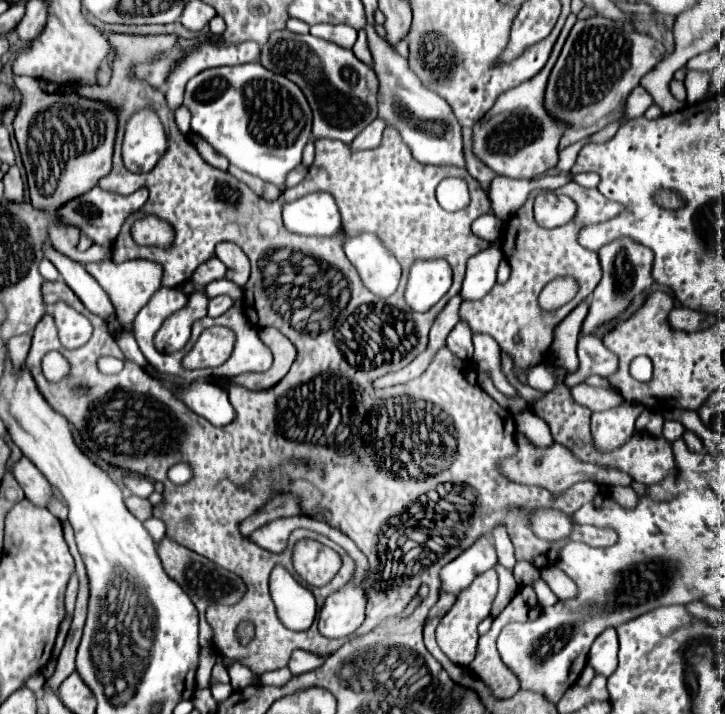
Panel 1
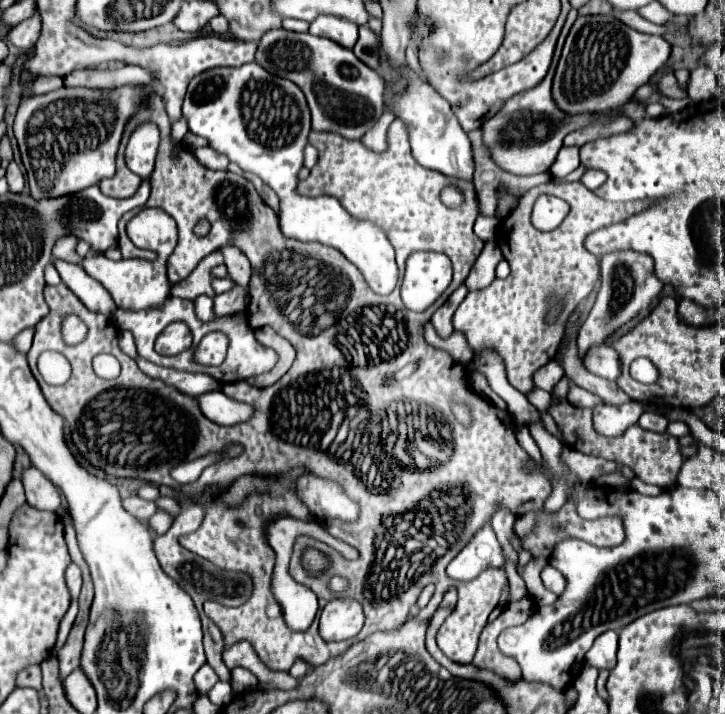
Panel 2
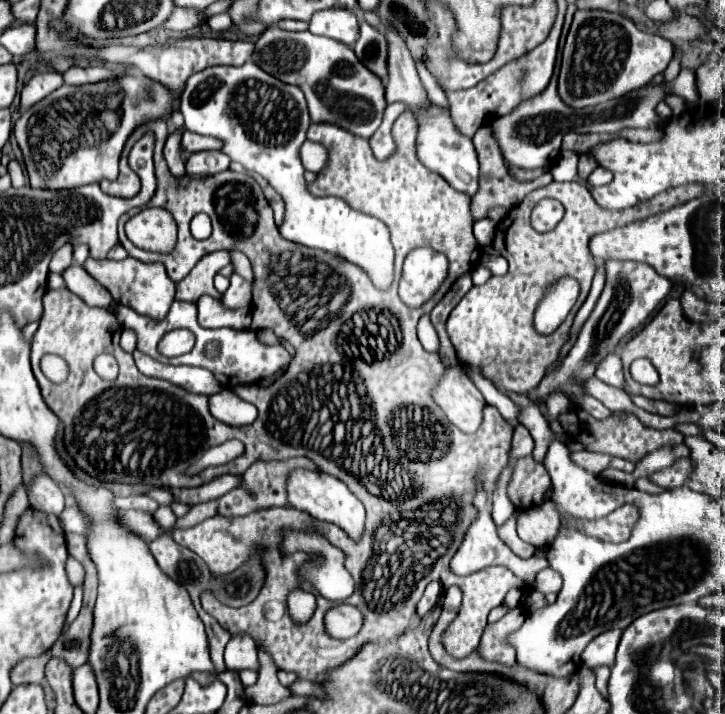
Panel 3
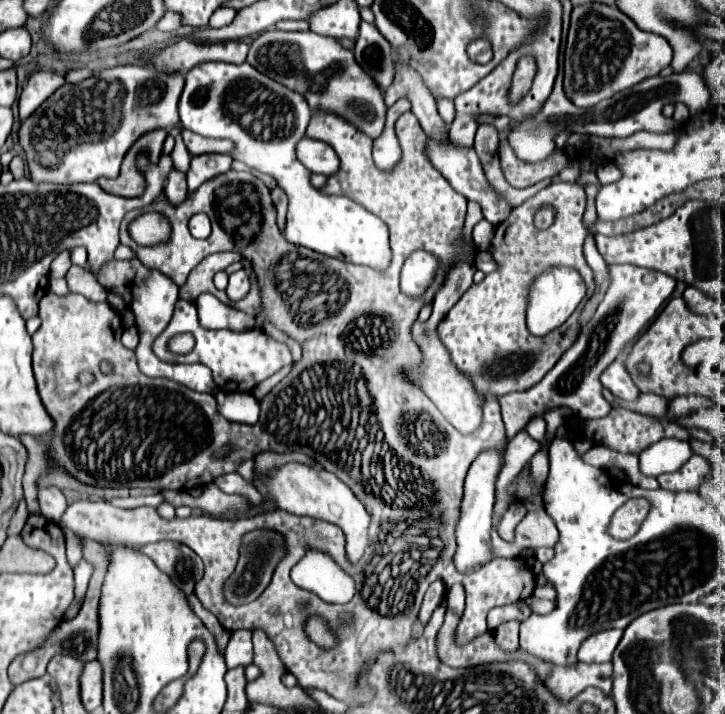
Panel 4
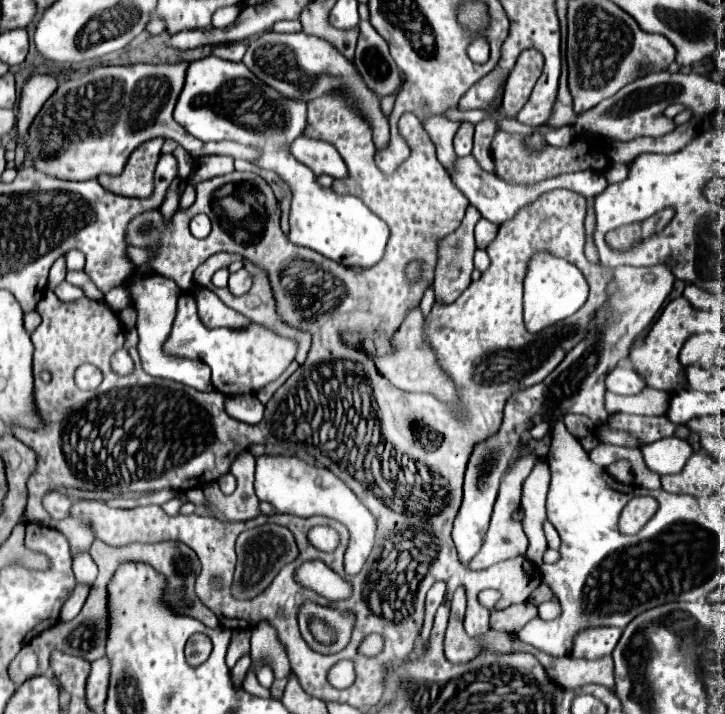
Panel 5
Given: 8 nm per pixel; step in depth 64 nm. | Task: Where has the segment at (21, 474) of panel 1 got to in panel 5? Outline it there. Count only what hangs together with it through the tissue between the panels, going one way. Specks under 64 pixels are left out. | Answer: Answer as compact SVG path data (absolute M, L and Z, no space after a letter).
M54 490L54 492L46 492L46 494L44 494L44 508L46 508L46 512L50 514L52 520L62 520L62 518L66 518L70 506L72 506L72 502L70 502L68 496L62 494L62 492L56 492L56 490Z

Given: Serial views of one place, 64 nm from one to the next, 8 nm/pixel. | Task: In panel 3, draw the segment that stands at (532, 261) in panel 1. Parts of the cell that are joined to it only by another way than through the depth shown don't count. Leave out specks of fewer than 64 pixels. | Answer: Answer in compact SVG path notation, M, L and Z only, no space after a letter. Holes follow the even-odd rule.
M552 182L544 188L530 192L518 206L508 212L508 216L500 222L500 232L496 232L494 236L494 248L500 250L500 254L510 264L508 274L500 278L492 276L486 284L474 286L448 318L448 334L462 362L478 366L484 376L490 376L490 380L502 390L536 388L546 368L558 358L560 348L566 344L574 314L590 292L596 272L596 260L588 250L588 240L598 232L610 230L612 224L624 226L628 222L642 220L650 214L664 212L676 204L684 204L686 200L692 200L700 194L704 194L704 188L700 184L686 184L620 212L598 206L590 190L580 182ZM542 198L556 198L566 208L560 224L546 234L540 234L530 226L530 212ZM558 278L578 280L580 296L568 318L552 334L544 336L534 328L534 310L542 300L548 284Z

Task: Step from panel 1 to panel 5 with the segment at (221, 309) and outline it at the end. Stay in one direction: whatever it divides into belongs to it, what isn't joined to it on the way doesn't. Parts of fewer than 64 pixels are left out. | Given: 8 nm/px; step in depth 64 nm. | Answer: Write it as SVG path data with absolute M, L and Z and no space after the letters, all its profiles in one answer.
M242 268L234 274L230 274L230 280L228 280L228 290L234 294L234 296L242 296L250 290L252 286L252 276Z

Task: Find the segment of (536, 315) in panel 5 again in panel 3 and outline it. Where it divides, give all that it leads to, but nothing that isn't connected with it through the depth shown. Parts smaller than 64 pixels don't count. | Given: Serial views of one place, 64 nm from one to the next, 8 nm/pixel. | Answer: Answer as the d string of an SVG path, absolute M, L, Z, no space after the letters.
M562 278L556 284L552 284L544 296L544 300L538 304L534 314L534 326L542 334L554 332L564 318L568 316L570 308L574 306L578 298L578 284L572 278Z

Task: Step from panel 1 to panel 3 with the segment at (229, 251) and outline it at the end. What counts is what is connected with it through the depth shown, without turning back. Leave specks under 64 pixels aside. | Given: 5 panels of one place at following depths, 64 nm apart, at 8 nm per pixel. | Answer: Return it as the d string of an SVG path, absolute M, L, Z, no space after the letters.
M230 250L230 264L234 266L234 272L238 276L242 276L246 282L252 282L252 268L250 268L250 260L238 252L238 250Z

